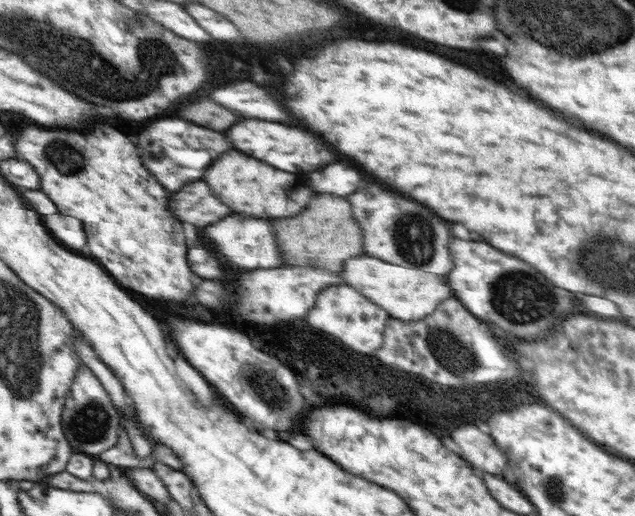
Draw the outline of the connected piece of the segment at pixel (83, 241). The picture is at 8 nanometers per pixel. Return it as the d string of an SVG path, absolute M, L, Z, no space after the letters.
M65 214L47 216L47 226L71 248L87 250L89 234L85 232L85 222L79 218L71 218Z

